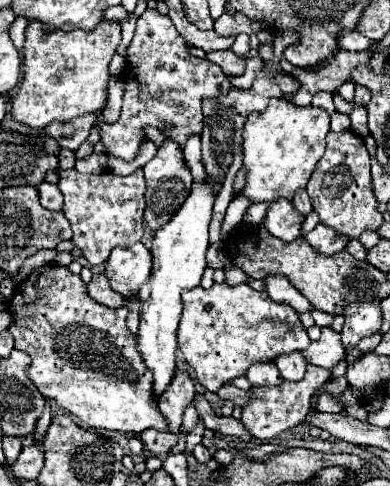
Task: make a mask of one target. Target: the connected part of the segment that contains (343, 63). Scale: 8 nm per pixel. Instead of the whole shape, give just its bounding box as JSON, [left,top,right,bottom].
[293,49,373,105]

